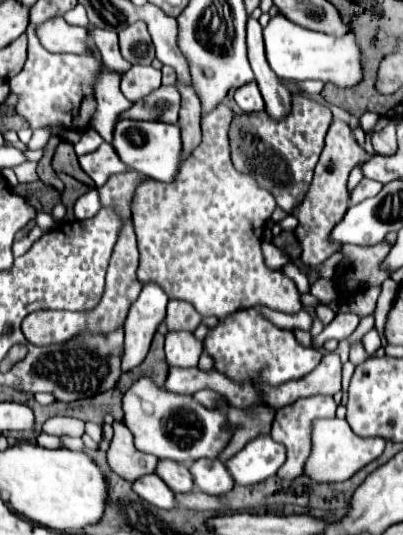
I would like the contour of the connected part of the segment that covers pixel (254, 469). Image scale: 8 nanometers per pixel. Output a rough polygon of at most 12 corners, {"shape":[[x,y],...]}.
{"shape":[[259,434],[225,466],[237,484],[275,476],[287,450]]}

